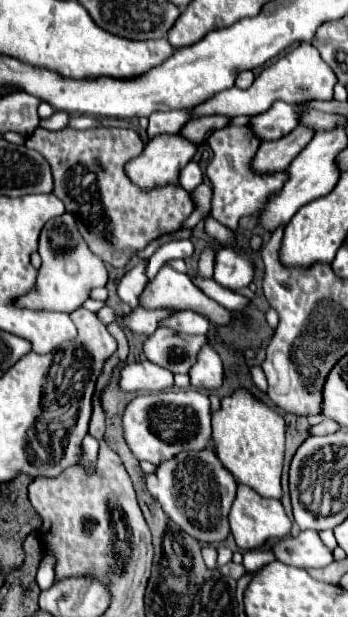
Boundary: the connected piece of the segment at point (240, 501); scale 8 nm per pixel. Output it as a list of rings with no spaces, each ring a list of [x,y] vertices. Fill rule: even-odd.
[[[238,485],[238,493],[232,503],[228,519],[230,519],[232,537],[240,549],[258,549],[266,541],[284,539],[286,535],[290,535],[290,527],[292,527],[292,521],[286,517],[280,501],[268,501],[260,497],[254,489],[248,489],[246,485]]]

